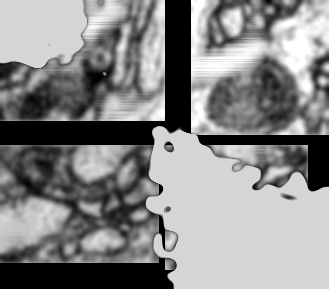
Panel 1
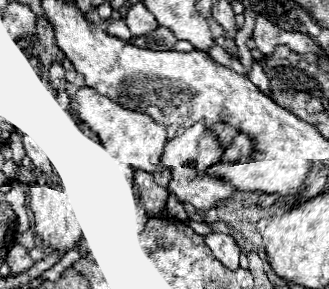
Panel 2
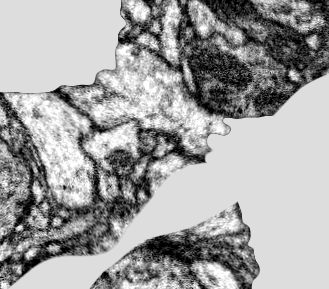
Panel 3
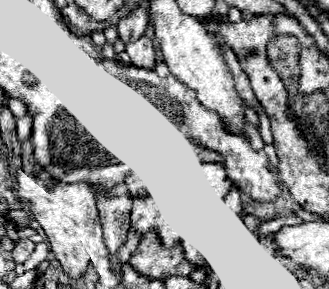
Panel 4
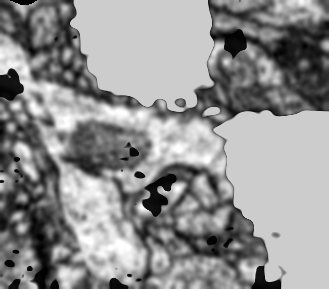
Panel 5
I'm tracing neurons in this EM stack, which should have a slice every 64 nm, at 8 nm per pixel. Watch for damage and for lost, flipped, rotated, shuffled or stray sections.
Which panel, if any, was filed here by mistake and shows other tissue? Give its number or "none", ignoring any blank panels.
none

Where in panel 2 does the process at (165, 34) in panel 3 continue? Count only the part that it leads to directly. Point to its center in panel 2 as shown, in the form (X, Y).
(221, 11)

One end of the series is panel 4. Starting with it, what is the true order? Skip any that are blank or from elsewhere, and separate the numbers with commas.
4, 1, 5, 2, 3

